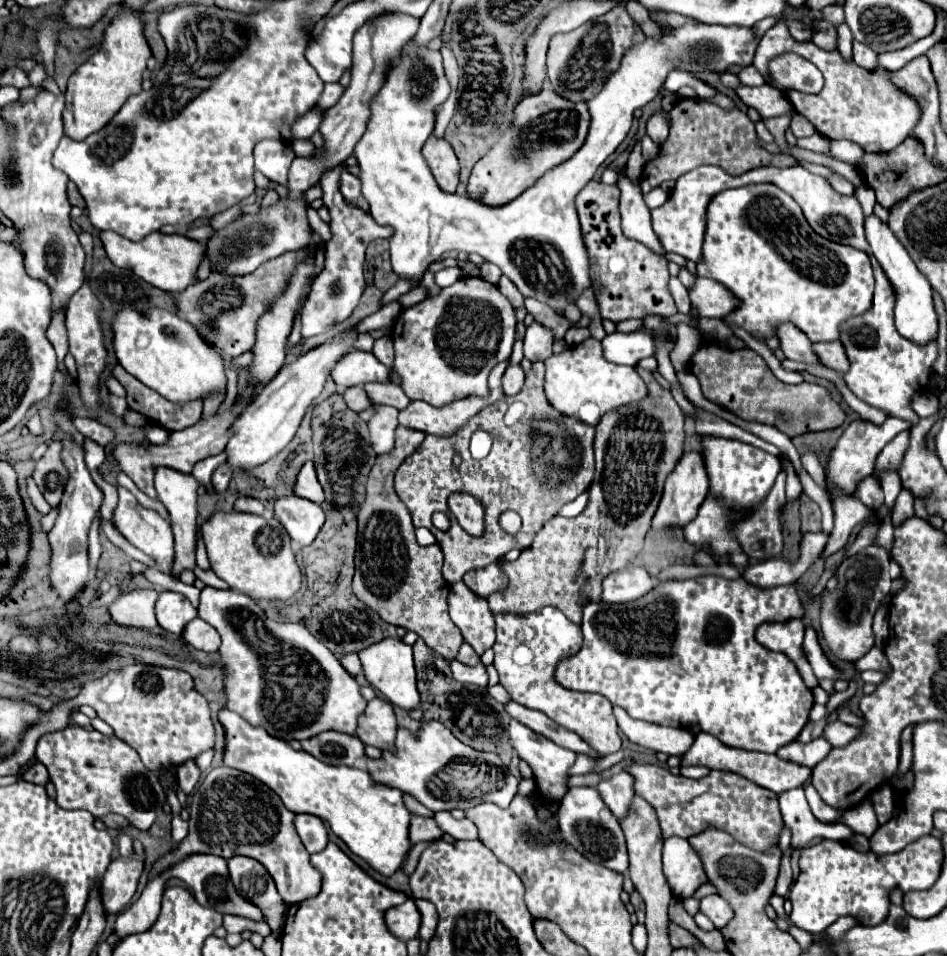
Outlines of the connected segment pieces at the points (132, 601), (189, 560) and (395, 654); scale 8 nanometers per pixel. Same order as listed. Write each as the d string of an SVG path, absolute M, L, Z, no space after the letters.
M134 589L118 595L118 599L108 607L108 611L112 621L118 625L154 629L158 625L154 615L156 599L158 599L158 591L154 589Z
M158 469L156 471L156 491L158 491L158 499L164 503L164 507L168 509L168 515L170 515L170 525L172 525L172 533L174 533L174 541L176 541L176 563L172 565L172 577L174 579L180 579L180 573L190 569L194 571L196 567L196 535L198 535L198 527L200 527L200 521L198 521L198 509L196 509L196 503L198 503L198 495L202 493L202 483L196 479L196 477L186 477L178 471L172 471L172 469Z
M382 639L380 643L374 643L372 647L366 647L364 651L358 653L362 661L362 671L368 683L378 689L392 705L402 707L406 711L416 709L420 705L420 693L416 689L416 671L414 671L414 661L412 661L412 647L406 645L402 639Z

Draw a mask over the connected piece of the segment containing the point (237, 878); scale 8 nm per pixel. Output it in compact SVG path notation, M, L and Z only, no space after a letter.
M232 857L228 859L228 871L236 891L246 901L260 907L272 933L280 933L286 917L286 903L278 895L274 879L264 865L252 857Z

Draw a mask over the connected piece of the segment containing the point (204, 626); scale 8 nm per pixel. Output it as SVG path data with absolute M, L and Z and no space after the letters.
M200 617L192 619L182 633L184 641L190 643L194 649L198 651L206 651L206 653L214 653L220 647L220 635L216 633L216 629L212 629L212 625L208 625L206 621L202 621Z

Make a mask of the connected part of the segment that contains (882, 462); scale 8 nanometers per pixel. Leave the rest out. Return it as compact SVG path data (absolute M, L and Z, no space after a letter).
M908 431L904 433L898 433L880 453L878 461L876 461L876 473L874 477L878 477L878 471L884 471L884 469L898 469L902 457L904 457L904 451L908 447Z

